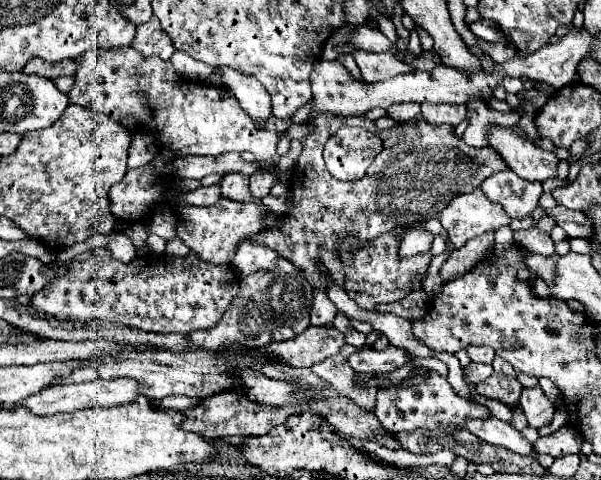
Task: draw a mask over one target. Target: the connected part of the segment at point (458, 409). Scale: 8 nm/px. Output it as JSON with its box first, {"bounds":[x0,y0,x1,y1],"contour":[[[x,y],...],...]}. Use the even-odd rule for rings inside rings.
{"bounds":[375,370,491,432],"contour":[[[411,370],[413,374],[419,372],[431,372],[431,376],[427,378],[427,382],[413,386],[413,388],[405,388],[405,390],[379,390],[377,392],[377,408],[375,408],[375,416],[379,418],[379,422],[383,424],[385,430],[389,432],[411,432],[411,430],[429,430],[429,428],[445,428],[445,430],[453,430],[453,428],[461,428],[465,418],[487,418],[491,412],[481,406],[481,404],[471,404],[467,400],[463,400],[461,396],[457,396],[451,388],[451,384],[447,382],[445,376],[439,376],[435,370]]]}

